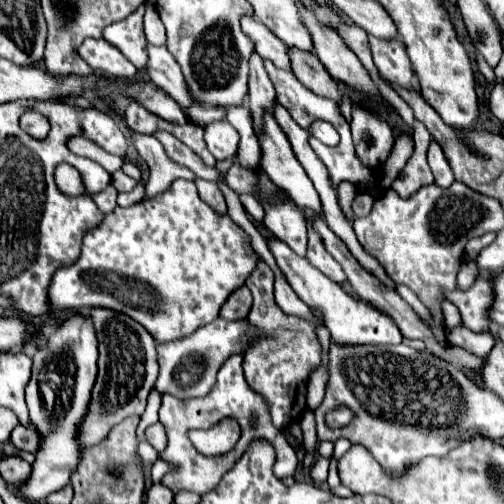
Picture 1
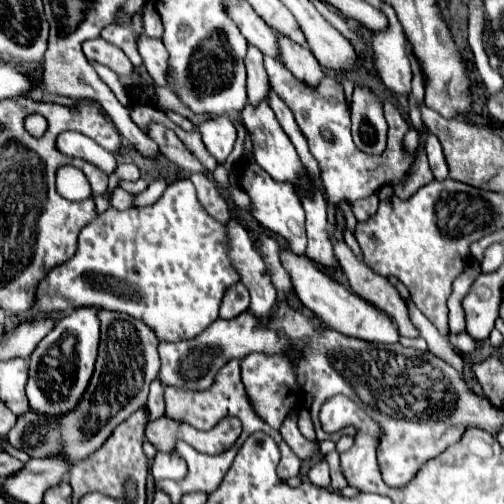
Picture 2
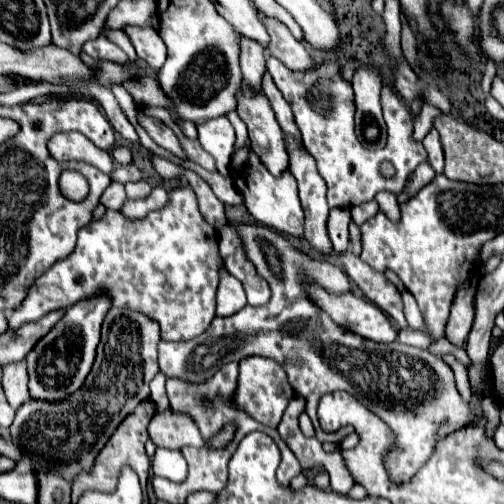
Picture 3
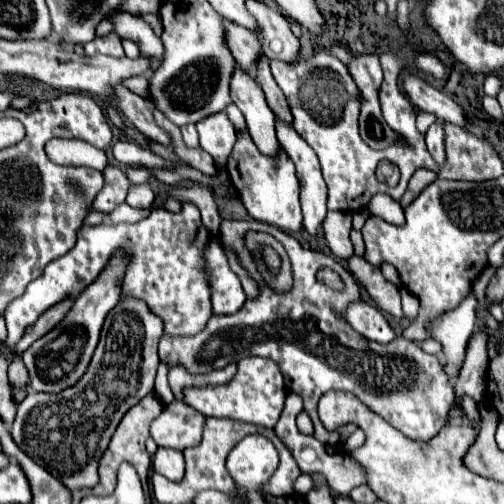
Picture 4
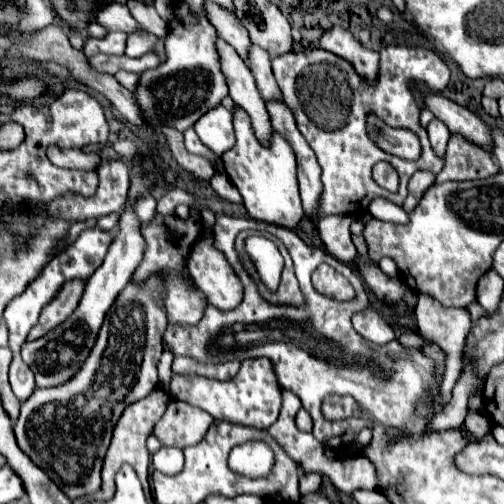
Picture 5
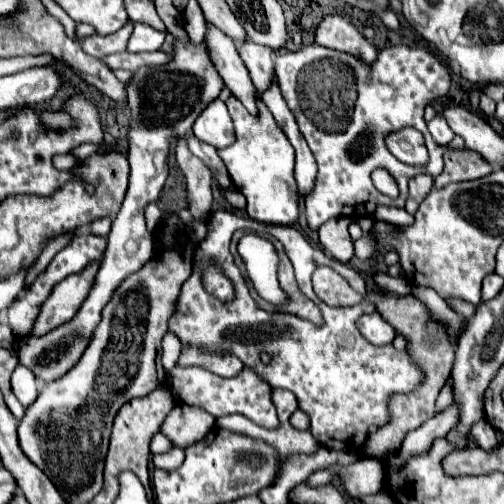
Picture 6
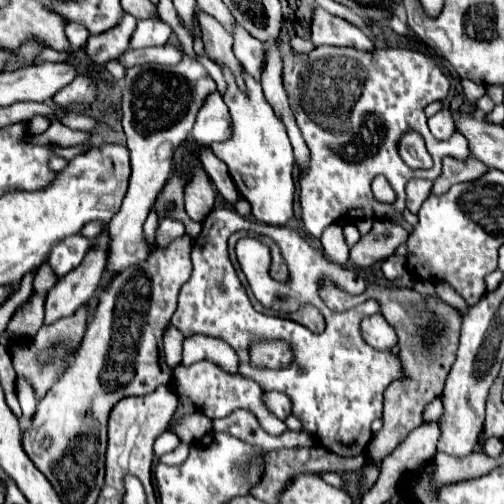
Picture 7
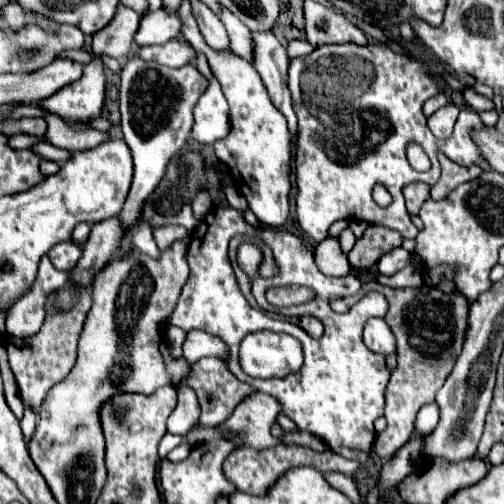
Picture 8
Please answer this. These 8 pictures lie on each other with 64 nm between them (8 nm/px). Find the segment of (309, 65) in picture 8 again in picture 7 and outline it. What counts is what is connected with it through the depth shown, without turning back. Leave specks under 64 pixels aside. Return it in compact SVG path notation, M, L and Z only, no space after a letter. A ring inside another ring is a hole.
M316 46L308 54L286 54L282 68L284 90L288 92L290 108L296 116L296 122L302 130L302 136L310 148L310 170L300 178L300 204L302 204L302 222L306 230L320 238L326 226L338 220L356 220L356 218L394 218L400 222L400 214L406 208L406 182L410 178L428 178L436 180L440 176L440 166L444 156L468 158L468 142L460 132L454 132L448 142L436 140L426 124L424 108L437 100L447 97L450 82L436 60L424 52L408 48L382 48L374 52L362 52L356 48L336 48L336 46ZM416 130L424 136L426 148L434 160L430 170L412 170L402 162L396 152L398 140L404 132ZM384 174L394 186L398 198L392 204L378 202L370 190L374 176Z

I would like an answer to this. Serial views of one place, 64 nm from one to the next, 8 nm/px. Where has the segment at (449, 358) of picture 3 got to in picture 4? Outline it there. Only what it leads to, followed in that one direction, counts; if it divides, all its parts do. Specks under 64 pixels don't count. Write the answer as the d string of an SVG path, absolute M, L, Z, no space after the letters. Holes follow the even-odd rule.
M464 396L462 398L462 408L464 408L464 414L466 418L470 420L472 426L480 426L480 416L478 416L478 408L476 408L476 402L470 398L470 396Z

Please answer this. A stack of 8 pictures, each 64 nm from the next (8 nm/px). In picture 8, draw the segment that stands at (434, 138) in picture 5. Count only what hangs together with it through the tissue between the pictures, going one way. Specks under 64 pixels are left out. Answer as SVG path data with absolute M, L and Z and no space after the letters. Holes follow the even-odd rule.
M446 104L444 108L448 108L448 110L438 110L438 116L428 118L428 126L430 126L432 134L436 134L438 138L452 136L452 128L458 118L458 108L454 104Z

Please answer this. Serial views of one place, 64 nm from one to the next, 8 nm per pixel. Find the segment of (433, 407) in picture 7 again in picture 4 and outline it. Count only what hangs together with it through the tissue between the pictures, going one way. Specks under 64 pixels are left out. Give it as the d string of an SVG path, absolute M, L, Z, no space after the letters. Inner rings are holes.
M470 292L468 300L462 300L454 310L444 312L432 328L432 338L438 340L444 348L446 374L452 382L456 380L458 370L462 368L468 340L476 330L476 308L478 300L474 292Z

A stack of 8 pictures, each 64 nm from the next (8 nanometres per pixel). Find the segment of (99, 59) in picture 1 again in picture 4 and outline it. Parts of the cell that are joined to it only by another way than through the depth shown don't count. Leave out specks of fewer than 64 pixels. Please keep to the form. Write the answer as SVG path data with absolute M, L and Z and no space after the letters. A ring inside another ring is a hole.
M116 32L102 36L102 38L94 38L92 42L84 44L84 50L86 50L86 56L94 56L94 54L106 54L106 56L114 56L114 58L124 56L120 36L116 36Z

